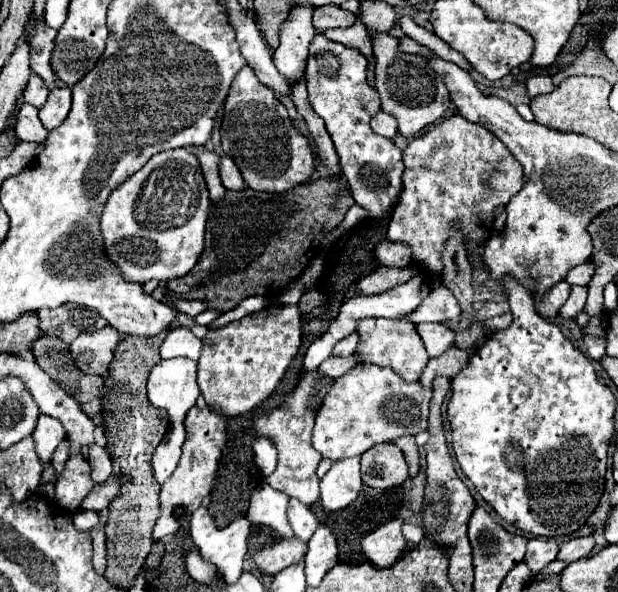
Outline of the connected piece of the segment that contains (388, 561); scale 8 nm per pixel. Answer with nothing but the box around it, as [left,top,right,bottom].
[362,518,406,568]

